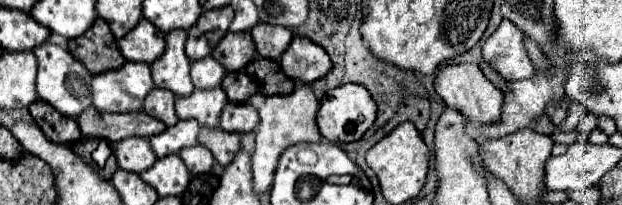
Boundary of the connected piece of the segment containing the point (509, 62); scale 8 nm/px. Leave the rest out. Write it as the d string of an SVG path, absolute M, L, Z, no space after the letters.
M504 18L498 30L482 46L482 58L490 62L504 80L534 76L534 66L526 54L522 36L522 30Z

